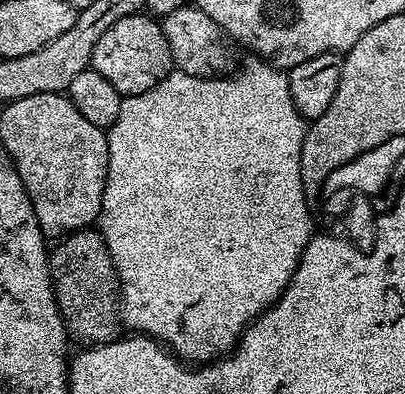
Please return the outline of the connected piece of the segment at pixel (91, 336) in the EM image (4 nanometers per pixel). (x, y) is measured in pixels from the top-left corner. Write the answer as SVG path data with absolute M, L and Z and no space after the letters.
M86 228L84 230L76 230L74 234L66 234L56 243L57 247L52 247L49 255L49 279L53 282L53 295L57 301L57 307L61 313L61 319L65 325L65 330L74 343L82 342L82 347L88 348L91 346L102 346L108 342L116 342L123 334L123 323L121 321L121 282L117 279L117 269L111 260L111 252L107 248L107 244L103 240L103 236L93 228Z

